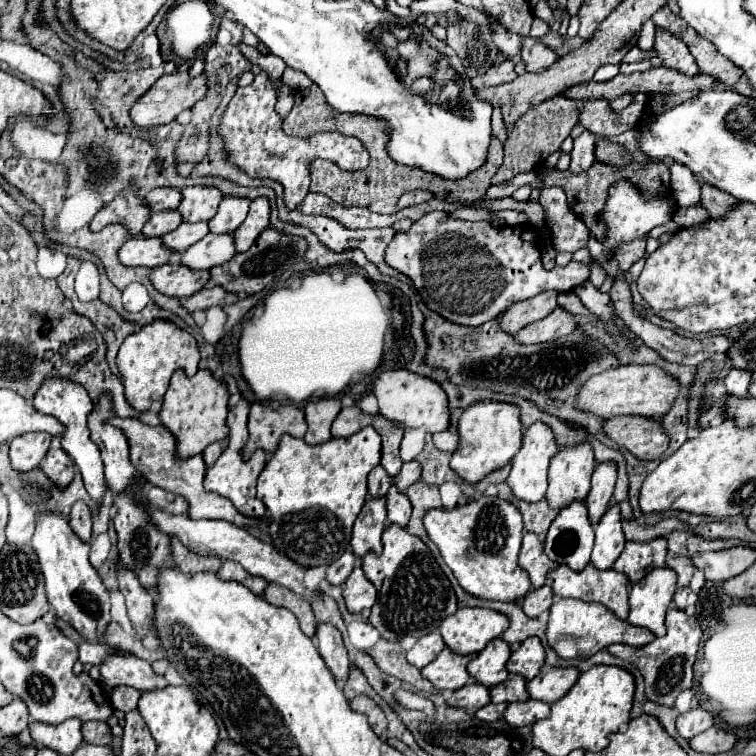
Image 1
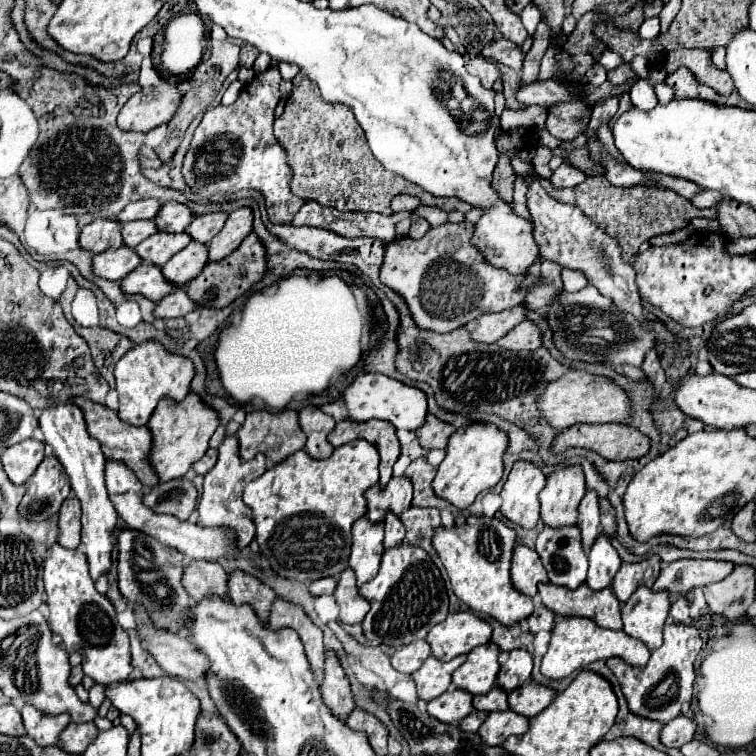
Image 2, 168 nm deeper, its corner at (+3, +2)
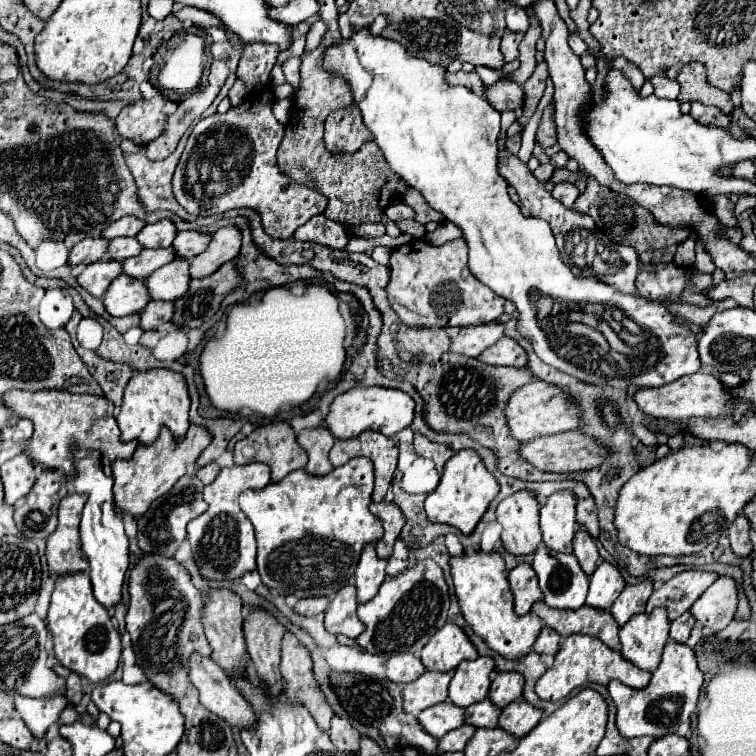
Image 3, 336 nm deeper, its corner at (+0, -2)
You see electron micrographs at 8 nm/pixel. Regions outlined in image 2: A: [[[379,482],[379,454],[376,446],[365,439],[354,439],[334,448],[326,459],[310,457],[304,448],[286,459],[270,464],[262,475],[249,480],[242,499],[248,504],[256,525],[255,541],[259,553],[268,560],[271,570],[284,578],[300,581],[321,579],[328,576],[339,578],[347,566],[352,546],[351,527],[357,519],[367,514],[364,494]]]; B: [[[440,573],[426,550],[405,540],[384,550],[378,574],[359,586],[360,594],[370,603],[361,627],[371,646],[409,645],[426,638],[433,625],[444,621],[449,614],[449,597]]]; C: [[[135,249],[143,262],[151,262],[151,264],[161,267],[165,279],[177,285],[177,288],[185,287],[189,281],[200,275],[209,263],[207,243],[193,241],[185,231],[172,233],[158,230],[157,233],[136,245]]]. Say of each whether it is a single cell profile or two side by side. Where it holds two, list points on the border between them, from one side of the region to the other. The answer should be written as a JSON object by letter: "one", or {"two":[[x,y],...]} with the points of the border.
{"A":"one","B":"one","C":{"two":[[192,241],[182,250],[176,252],[161,268]]}}

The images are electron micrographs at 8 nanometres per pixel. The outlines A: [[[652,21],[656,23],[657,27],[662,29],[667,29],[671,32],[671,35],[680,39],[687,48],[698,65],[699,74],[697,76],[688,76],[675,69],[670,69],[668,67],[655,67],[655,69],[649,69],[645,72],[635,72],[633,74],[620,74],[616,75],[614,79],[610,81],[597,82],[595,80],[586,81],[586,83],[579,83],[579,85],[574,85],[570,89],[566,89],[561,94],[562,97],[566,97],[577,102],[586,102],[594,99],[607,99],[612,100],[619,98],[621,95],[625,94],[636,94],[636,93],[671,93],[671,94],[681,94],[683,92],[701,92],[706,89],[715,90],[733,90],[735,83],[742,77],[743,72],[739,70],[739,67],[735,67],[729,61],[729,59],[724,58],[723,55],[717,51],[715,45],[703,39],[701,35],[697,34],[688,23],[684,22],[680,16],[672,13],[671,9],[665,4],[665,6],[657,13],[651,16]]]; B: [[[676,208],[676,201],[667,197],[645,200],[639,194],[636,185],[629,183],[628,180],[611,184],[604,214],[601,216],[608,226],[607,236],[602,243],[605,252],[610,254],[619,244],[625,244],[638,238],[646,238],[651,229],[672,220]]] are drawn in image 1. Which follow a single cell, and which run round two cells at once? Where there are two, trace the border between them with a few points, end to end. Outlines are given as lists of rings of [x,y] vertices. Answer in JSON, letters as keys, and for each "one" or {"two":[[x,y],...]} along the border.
{"A":{"two":[[699,73],[708,74],[724,89]]},"B":"one"}

